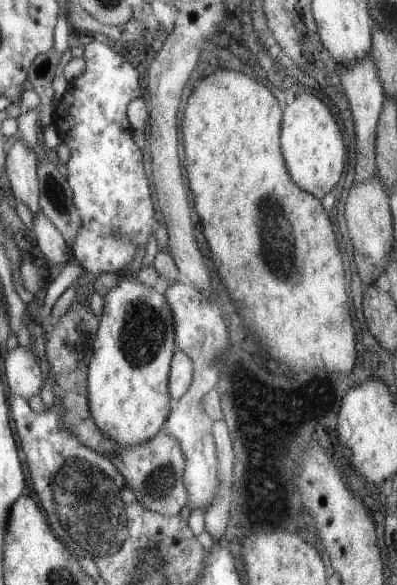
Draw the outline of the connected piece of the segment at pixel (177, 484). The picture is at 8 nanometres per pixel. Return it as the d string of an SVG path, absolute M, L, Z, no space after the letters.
M161 429L149 441L121 449L120 453L109 459L131 486L132 493L139 499L140 505L147 511L162 516L178 516L179 511L187 505L187 487L184 486L183 473L187 467L183 450L178 439Z

